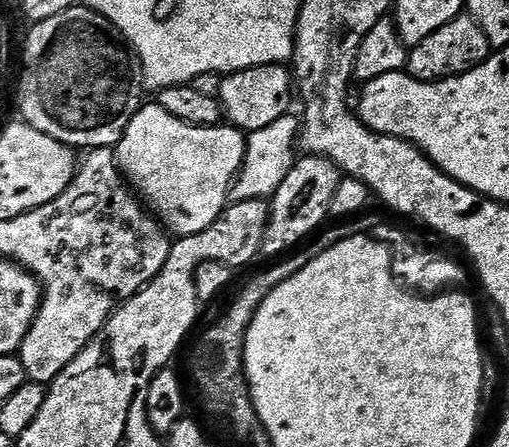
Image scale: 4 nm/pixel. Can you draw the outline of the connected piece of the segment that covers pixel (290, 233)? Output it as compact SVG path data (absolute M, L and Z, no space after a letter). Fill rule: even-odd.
M302 155L271 197L269 225L261 243L260 255L277 258L296 249L300 245L297 244L300 240L308 241L326 223L324 220L329 216L331 198L335 198L335 190L341 185L342 179L341 169L331 163L327 157Z

